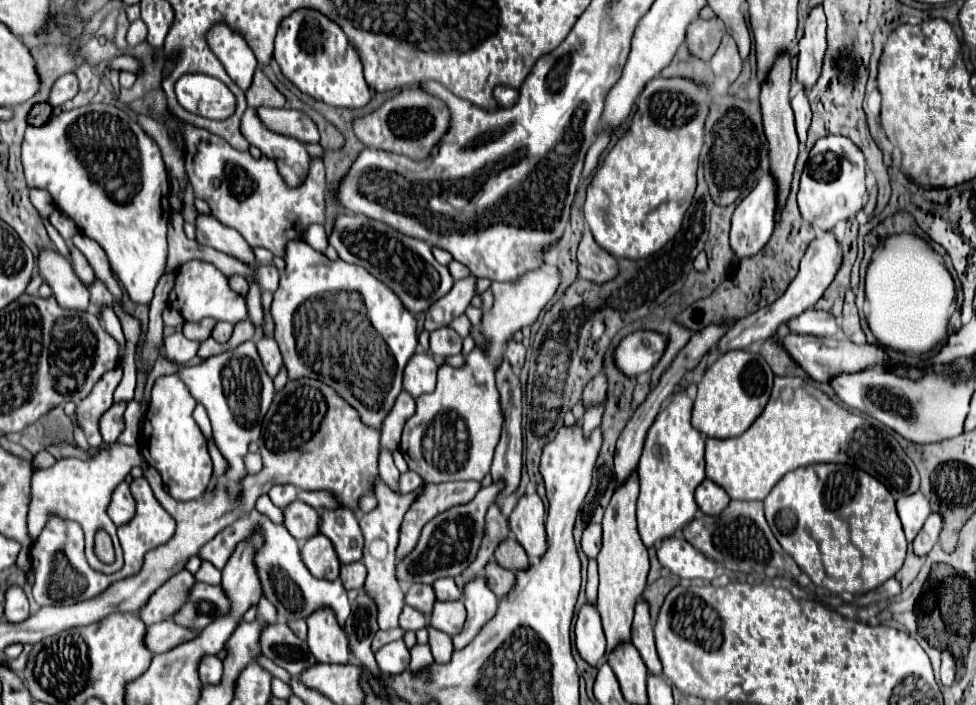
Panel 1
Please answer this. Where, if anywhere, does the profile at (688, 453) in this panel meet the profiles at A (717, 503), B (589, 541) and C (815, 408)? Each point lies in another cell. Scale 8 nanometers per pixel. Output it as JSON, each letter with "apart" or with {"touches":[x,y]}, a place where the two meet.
{"A":{"touches":[694,495]},"B":"apart","C":{"touches":[704,458]}}

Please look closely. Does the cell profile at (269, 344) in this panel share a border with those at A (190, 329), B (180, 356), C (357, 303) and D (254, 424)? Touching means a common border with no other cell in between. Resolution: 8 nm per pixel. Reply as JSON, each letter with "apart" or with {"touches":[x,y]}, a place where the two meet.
{"A":"apart","B":"apart","C":{"touches":[279,349]},"D":{"touches":[261,361]}}

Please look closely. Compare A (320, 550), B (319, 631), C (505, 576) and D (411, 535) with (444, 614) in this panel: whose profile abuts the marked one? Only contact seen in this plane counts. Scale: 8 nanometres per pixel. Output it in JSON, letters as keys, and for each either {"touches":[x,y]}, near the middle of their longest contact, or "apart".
{"A":"apart","B":"apart","C":"apart","D":"apart"}

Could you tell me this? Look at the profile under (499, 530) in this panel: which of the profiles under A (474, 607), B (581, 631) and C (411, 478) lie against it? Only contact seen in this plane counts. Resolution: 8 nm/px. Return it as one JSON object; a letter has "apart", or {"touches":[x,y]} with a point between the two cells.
{"A":{"touches":[472,580]},"B":"apart","C":"apart"}

